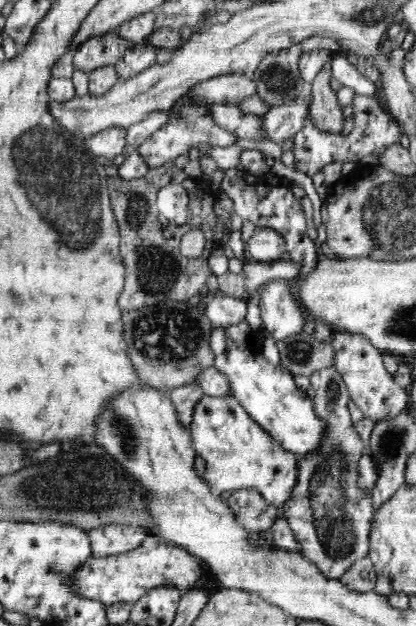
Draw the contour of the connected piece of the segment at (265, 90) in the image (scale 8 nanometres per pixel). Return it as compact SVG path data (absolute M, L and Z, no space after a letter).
M317 35L295 44L295 46L288 49L278 50L276 53L266 55L257 68L249 75L253 79L253 85L255 85L255 94L268 108L280 107L283 105L289 105L297 100L297 96L303 88L304 78L301 76L300 69L298 68L298 62L300 56L305 51L311 51L315 49L327 49L340 51L338 42L333 41L327 37Z

